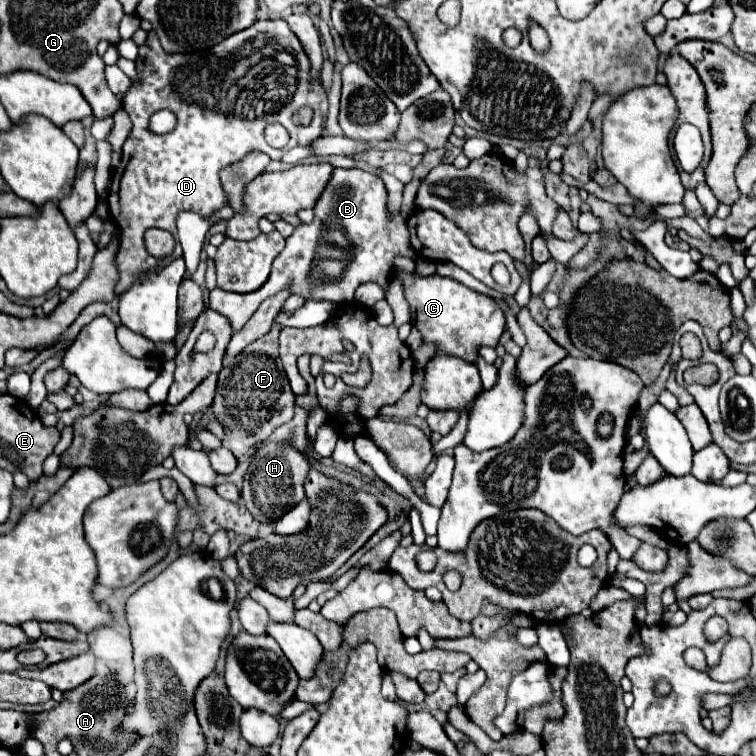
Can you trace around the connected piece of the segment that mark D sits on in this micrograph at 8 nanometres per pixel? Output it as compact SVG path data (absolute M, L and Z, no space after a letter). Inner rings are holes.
M282 18L276 20L276 32L272 32L270 22L256 22L214 48L194 54L166 54L156 34L150 32L148 44L140 46L136 68L140 82L132 84L122 102L134 128L124 144L122 164L112 172L108 196L112 220L120 228L120 246L116 252L120 278L116 294L130 288L144 270L154 270L170 262L170 258L158 260L146 252L144 232L148 228L168 230L176 240L172 258L180 258L183 252L177 240L178 212L190 210L208 218L226 206L228 200L218 178L224 166L238 162L250 150L262 150L272 160L280 160L284 150L308 146L322 134L328 112L328 96L322 82L310 76L308 56ZM306 104L314 108L312 124L294 126L294 110ZM164 108L176 114L176 126L168 134L156 136L148 130L148 118L152 112ZM268 122L280 122L290 132L286 148L276 150L266 144L262 132Z

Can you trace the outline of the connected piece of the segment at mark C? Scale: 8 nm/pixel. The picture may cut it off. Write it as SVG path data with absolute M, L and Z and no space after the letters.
M404 274L404 292L410 304L410 322L422 334L424 342L436 342L438 354L460 356L466 362L476 362L480 346L496 346L504 326L506 314L498 302L478 294L454 278L426 276L416 278L414 274Z

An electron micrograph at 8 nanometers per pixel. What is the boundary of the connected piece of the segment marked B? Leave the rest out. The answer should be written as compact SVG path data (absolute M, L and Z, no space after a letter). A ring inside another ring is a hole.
M334 168L328 186L320 194L320 202L314 206L314 220L298 224L296 232L286 240L286 248L276 256L268 282L250 294L236 294L214 288L208 298L208 306L224 314L234 332L238 332L256 308L268 298L280 292L280 288L292 288L292 294L300 294L306 300L328 302L352 302L354 292L364 282L376 282L384 286L392 270L396 256L414 258L410 246L406 216L388 212L388 192L384 182L366 170ZM322 246L338 246L340 260L326 260L320 256Z

